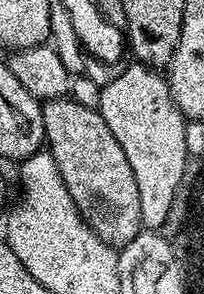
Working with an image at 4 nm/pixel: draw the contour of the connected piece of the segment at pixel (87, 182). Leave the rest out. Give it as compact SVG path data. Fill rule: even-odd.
M71 97L47 100L43 109L42 121L47 150L51 151L58 165L58 173L62 173L62 181L66 181L66 189L70 189L70 197L74 197L74 205L86 221L86 225L102 242L111 247L119 249L134 241L134 237L142 230L142 205L138 201L138 181L134 181L134 169L130 169L126 153L122 153L118 137L110 133L110 125L106 125L96 107L87 107Z

